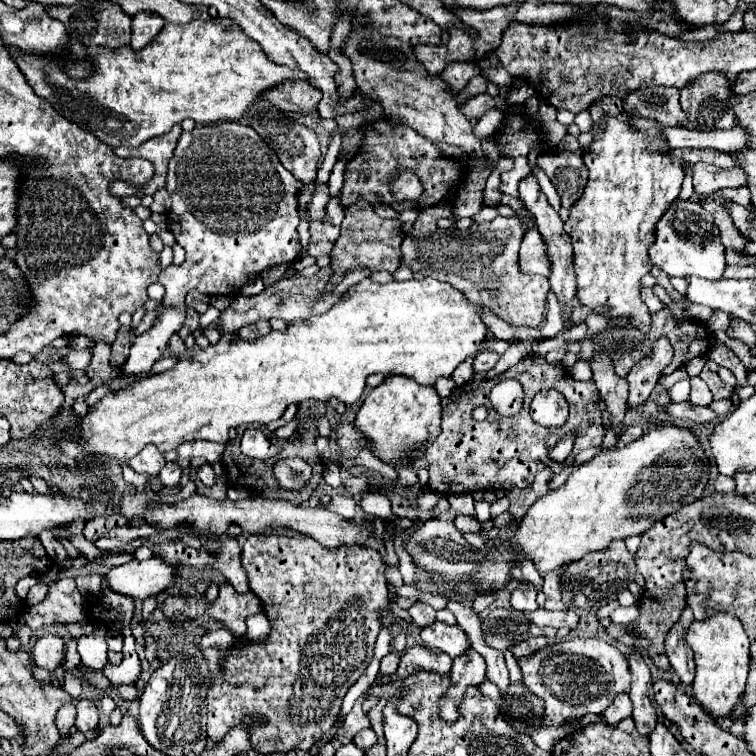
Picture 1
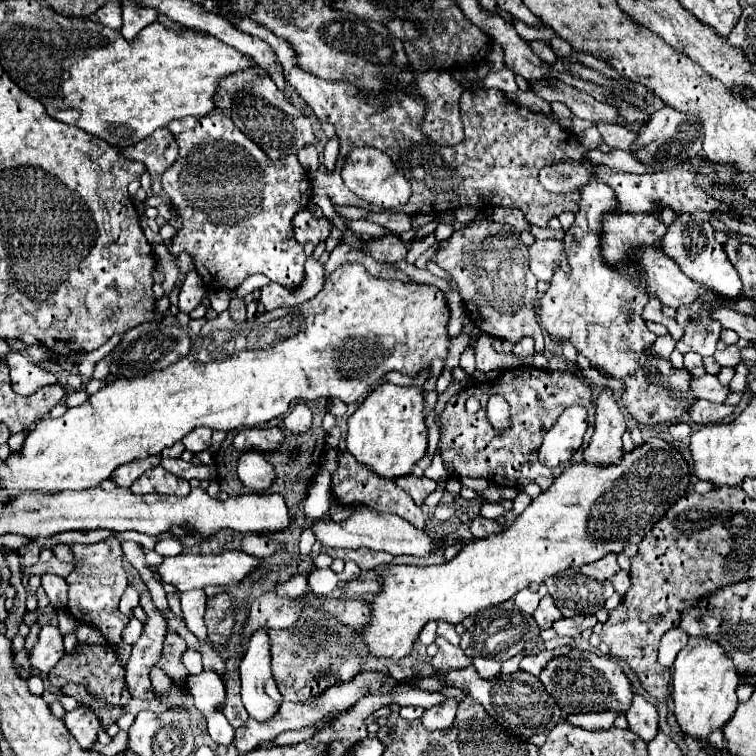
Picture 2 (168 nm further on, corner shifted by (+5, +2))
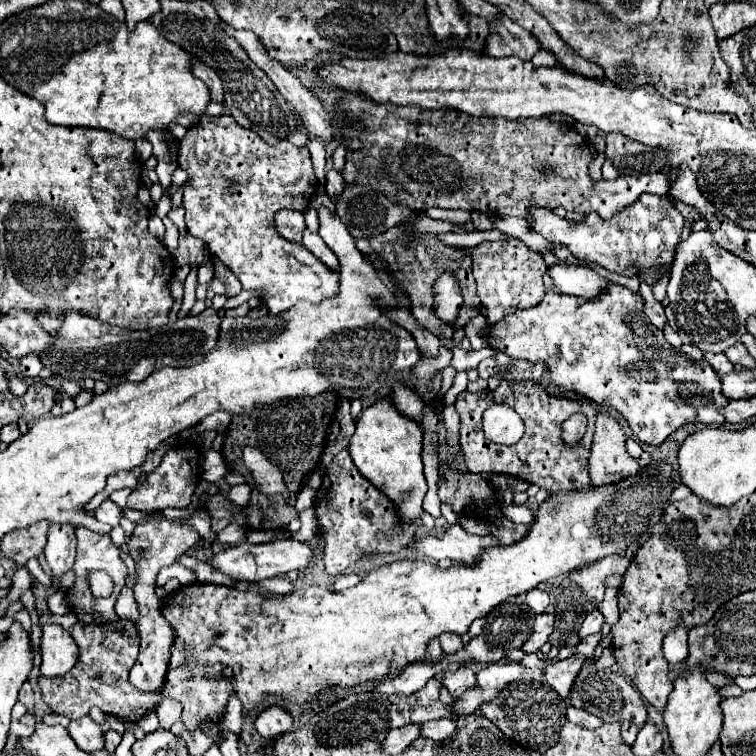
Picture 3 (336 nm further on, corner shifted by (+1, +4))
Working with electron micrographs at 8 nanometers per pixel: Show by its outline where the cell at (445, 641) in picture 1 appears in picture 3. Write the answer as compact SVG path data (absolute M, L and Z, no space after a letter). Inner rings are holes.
M461 666L461 668L457 668L455 672L447 670L447 672L443 674L443 686L449 690L449 694L451 694L453 698L461 696L467 688L473 688L475 684L477 684L477 682L475 682L475 672L473 672L471 668L467 668L467 666Z

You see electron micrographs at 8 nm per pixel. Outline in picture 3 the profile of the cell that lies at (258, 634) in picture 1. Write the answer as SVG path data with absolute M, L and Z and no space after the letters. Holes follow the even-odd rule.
M267 706L255 718L257 732L269 740L275 740L285 732L289 732L291 724L293 724L293 718L283 706Z

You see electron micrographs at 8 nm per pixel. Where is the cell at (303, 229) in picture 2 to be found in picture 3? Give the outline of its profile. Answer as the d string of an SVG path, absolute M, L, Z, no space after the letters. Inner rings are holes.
M279 210L275 214L275 226L279 234L289 242L301 242L301 234L305 228L305 214L297 210Z

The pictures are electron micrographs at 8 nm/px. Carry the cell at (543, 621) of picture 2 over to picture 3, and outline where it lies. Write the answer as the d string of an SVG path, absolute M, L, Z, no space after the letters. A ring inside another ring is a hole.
M547 612L537 614L537 616L535 616L533 634L531 634L529 642L525 642L523 650L525 650L525 652L537 652L537 650L547 642L547 638L549 638L551 632L553 632L553 628L555 628L555 614L547 614Z

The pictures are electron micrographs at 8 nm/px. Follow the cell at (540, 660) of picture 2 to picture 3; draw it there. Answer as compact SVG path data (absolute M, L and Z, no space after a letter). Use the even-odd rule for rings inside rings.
M573 654L569 658L565 658L565 660L557 660L557 662L553 662L551 666L547 666L543 670L543 678L545 678L547 684L551 684L553 690L557 690L557 694L563 700L567 700L567 694L569 694L569 690L573 686L573 680L579 674L585 660L587 658L581 656L581 654Z

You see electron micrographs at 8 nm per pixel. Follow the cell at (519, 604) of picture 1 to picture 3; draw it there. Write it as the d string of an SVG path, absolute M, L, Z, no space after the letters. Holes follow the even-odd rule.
M531 590L531 592L527 592L527 604L529 604L529 608L533 610L533 612L537 612L537 614L541 614L541 612L545 612L547 610L547 606L549 606L549 594L545 592L545 590Z

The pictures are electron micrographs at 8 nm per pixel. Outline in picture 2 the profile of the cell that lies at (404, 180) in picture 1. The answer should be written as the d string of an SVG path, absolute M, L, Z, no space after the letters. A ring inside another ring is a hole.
M353 148L345 158L341 178L349 190L353 190L363 200L381 208L397 208L405 204L411 196L409 182L397 172L391 158L387 158L387 154L375 148Z

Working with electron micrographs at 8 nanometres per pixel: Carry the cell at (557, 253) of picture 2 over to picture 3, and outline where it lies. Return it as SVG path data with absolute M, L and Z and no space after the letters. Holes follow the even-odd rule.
M557 262L547 270L547 274L553 278L555 290L563 294L593 298L605 286L605 280L599 274L595 274L591 268L585 268L581 264Z

